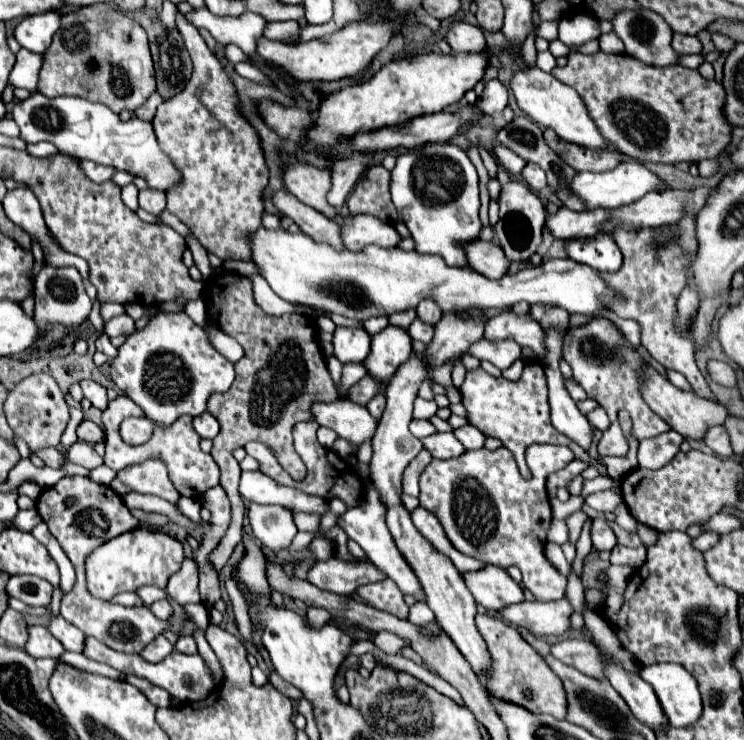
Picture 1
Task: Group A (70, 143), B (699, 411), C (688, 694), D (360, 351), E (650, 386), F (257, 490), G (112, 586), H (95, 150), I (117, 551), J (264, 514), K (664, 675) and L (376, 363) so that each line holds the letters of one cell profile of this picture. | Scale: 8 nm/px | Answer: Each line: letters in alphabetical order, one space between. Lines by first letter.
A H
B E
C K
D
F
G I
J
L

